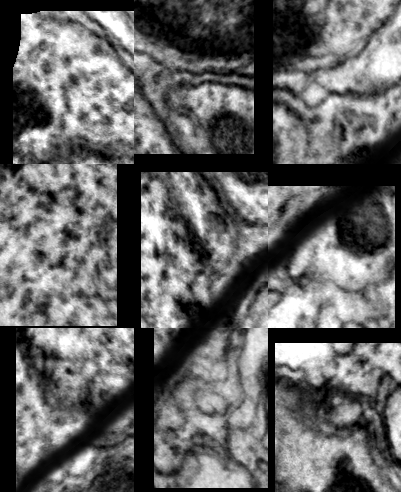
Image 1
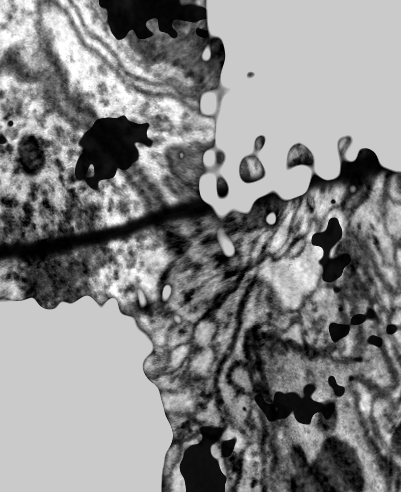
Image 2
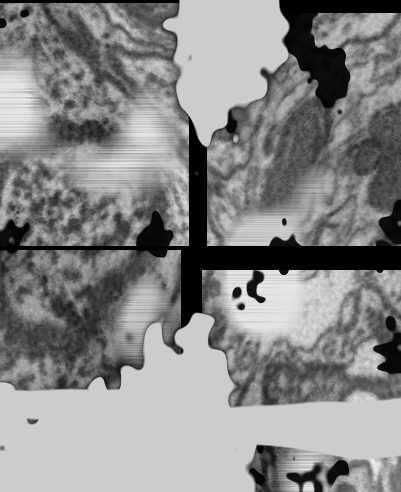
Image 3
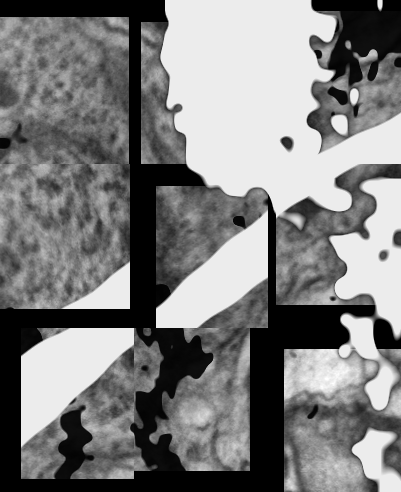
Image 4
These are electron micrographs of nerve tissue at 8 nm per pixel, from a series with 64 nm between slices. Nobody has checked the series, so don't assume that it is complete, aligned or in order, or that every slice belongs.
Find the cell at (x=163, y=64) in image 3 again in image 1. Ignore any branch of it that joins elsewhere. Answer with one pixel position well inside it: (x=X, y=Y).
(x=234, y=138)

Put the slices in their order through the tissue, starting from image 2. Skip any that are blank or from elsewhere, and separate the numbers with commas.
2, 3, 4, 1

